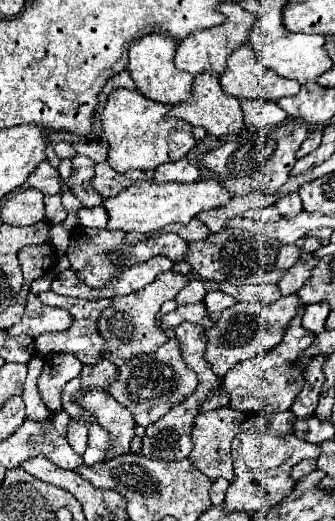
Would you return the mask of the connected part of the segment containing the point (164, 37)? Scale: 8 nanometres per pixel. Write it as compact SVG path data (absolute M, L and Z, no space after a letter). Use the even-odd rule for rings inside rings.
M151 32L151 34L139 38L131 46L127 70L131 72L131 76L137 84L137 90L145 98L161 102L161 104L169 104L169 106L191 100L193 76L187 74L187 72L181 72L179 68L175 68L175 64L173 64L175 48L177 48L177 40L173 36L169 36L167 32Z

